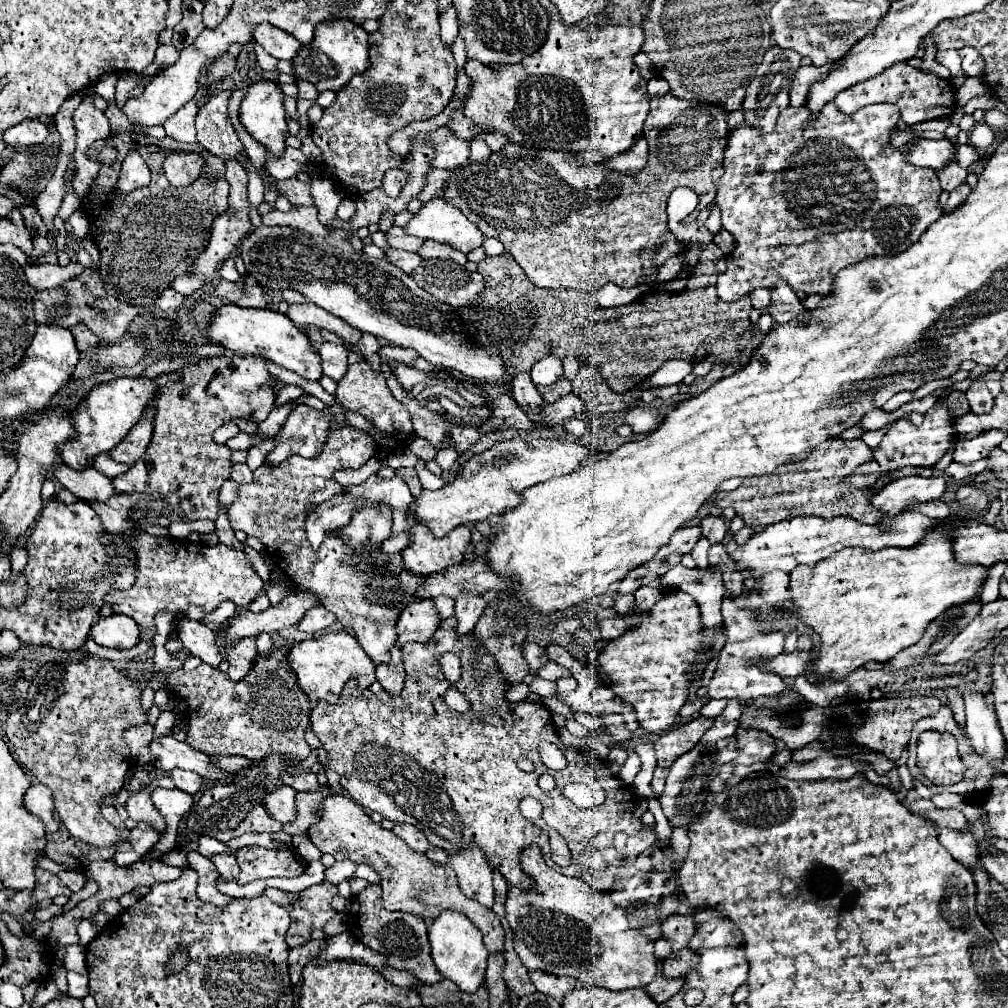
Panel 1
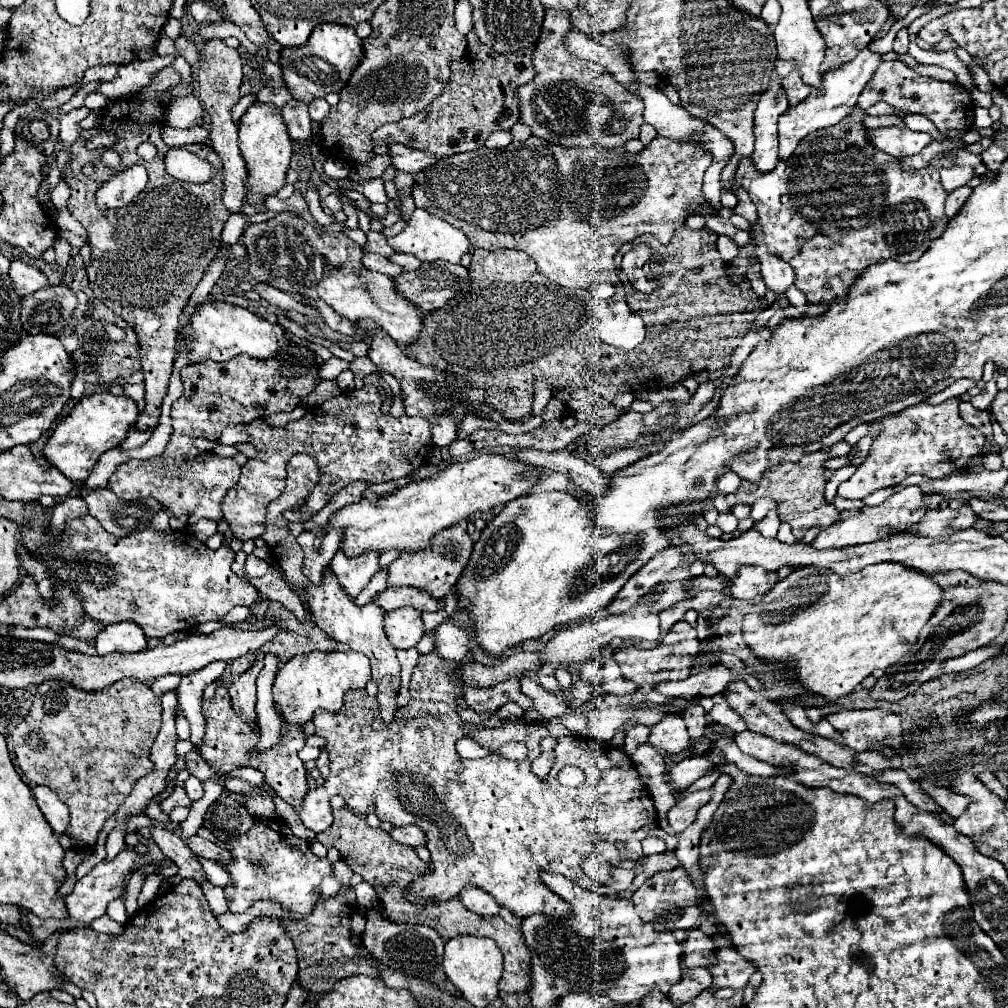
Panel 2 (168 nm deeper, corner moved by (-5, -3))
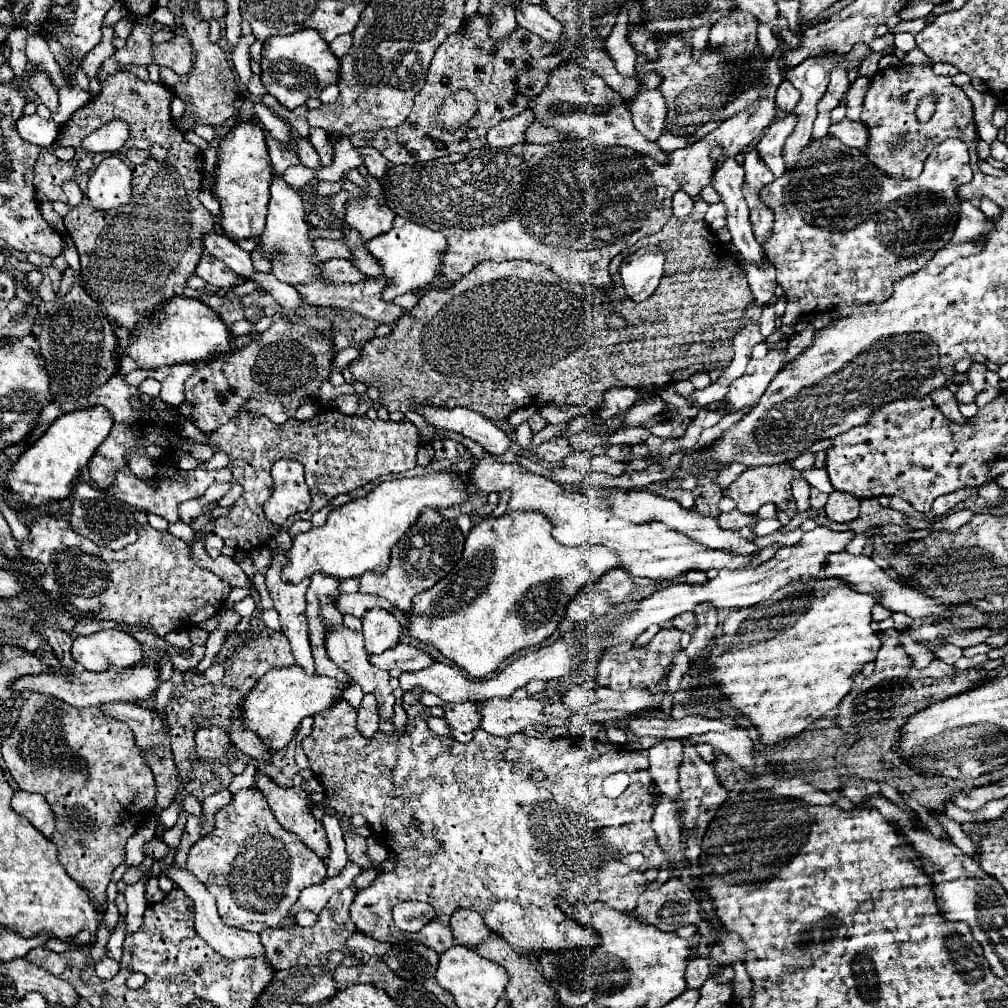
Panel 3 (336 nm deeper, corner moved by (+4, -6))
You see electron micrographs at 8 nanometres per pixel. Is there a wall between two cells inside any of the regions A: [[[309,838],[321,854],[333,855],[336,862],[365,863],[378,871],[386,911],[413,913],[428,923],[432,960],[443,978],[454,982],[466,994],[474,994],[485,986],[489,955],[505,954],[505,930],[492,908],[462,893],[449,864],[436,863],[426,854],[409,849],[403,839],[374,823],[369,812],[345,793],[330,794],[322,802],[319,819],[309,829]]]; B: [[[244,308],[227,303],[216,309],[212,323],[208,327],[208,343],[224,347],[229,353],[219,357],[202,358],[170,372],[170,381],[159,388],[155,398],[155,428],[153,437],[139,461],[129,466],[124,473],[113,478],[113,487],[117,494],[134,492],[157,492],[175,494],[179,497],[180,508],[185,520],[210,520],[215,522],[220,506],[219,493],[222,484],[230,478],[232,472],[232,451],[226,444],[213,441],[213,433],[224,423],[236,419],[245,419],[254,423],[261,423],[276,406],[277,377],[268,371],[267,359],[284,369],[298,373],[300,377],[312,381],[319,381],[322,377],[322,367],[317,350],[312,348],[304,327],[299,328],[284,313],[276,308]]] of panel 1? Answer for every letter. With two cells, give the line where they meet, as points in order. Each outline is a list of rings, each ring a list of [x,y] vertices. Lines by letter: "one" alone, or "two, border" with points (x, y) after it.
A: two, border (428, 923), (446, 909), (461, 912), (479, 930), (483, 945), (489, 954)
B: two, border (229, 353), (253, 354), (263, 356), (266, 359)

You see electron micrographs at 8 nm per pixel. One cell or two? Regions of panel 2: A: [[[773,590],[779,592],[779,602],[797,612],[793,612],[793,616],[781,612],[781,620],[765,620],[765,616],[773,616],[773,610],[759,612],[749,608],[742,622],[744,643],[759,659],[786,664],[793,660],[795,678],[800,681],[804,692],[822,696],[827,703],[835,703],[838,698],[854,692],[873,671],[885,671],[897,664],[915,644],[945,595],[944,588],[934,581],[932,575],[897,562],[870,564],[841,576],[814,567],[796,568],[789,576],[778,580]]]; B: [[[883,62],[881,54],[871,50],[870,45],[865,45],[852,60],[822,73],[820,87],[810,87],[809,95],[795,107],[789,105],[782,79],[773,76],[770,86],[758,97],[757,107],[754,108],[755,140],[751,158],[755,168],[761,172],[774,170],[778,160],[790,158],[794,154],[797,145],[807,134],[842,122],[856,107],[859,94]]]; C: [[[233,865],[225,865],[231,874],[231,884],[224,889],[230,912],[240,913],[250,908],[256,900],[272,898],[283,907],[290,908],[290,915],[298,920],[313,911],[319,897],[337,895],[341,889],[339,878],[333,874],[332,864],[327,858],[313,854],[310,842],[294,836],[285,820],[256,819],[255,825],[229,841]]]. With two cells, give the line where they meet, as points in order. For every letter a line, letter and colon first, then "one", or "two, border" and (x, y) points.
A: one
B: two, border (789, 106), (777, 120), (777, 152), (779, 159)
C: two, border (332, 873), (327, 874), (320, 881), (320, 896)

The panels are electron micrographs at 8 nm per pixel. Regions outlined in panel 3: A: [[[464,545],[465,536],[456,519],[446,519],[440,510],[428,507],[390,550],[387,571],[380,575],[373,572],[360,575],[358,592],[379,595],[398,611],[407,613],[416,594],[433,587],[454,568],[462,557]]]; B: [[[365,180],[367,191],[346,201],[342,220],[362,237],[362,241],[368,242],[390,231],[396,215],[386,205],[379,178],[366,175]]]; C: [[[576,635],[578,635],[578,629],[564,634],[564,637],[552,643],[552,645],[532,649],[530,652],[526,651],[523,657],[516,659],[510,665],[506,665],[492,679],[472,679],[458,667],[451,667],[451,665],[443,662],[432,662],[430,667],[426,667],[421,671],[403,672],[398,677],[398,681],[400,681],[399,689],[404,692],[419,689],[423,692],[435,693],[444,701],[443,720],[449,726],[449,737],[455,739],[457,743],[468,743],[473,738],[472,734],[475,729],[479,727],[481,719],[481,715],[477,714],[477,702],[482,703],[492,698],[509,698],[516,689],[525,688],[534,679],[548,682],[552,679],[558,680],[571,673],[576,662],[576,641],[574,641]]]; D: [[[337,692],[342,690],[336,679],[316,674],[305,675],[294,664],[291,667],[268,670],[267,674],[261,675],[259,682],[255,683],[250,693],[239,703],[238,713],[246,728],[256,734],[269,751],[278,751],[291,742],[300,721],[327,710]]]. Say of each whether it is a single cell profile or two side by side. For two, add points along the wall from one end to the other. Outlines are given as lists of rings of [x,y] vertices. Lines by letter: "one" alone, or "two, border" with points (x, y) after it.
A: one
B: one
C: two, border (444, 702), (465, 702), (467, 700), (476, 702)
D: one

